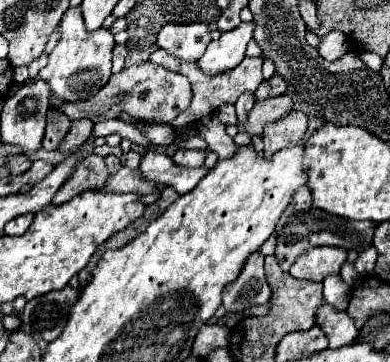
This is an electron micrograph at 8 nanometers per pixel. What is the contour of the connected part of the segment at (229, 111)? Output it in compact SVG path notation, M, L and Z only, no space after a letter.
M221 105L217 111L215 111L215 115L219 117L219 121L221 123L225 123L225 125L235 125L237 123L237 117L235 117L235 107L233 105Z

